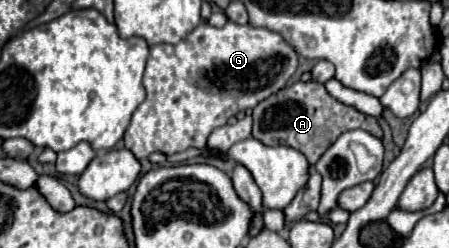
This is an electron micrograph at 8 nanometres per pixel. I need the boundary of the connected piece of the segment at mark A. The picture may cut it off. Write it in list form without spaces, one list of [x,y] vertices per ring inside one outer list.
[[[296,81],[272,97],[264,99],[254,107],[254,129],[252,135],[264,145],[288,145],[306,155],[310,163],[316,163],[324,151],[346,131],[366,129],[376,137],[382,137],[382,129],[376,117],[370,117],[354,107],[348,107],[334,97],[330,97],[322,83]]]

